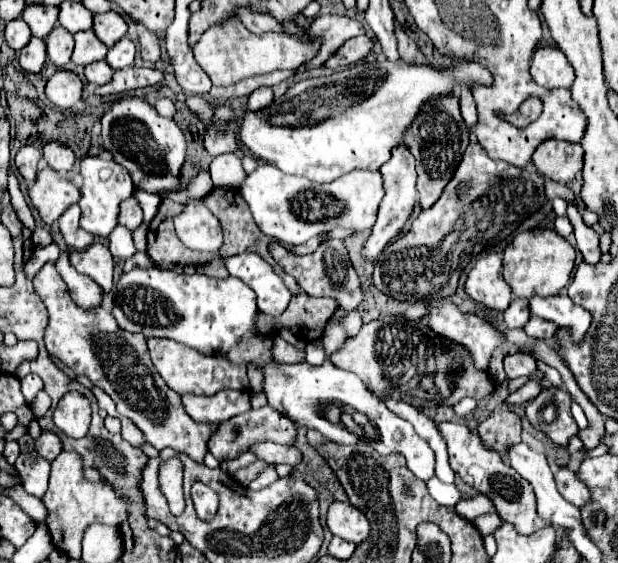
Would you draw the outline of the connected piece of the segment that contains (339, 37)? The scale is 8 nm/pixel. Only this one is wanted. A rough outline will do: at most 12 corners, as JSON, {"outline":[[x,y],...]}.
{"outline":[[316,16],[310,32],[322,48],[304,68],[318,68],[346,40],[364,34],[348,16]]}

